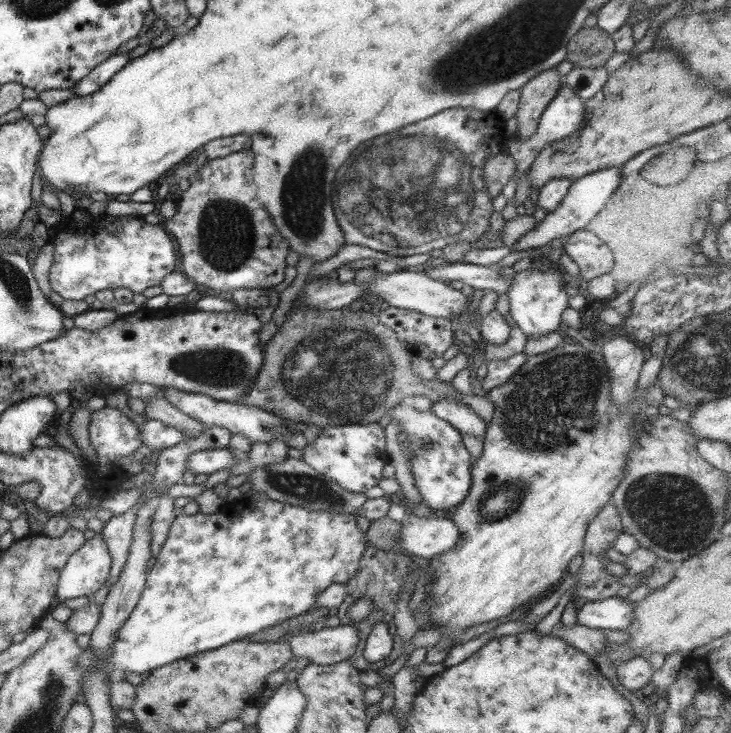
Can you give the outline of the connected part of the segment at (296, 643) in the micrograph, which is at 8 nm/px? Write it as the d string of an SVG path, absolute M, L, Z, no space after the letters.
M353 624L323 627L319 631L304 630L288 636L287 644L294 660L306 658L309 664L333 665L348 661L355 653L359 632Z

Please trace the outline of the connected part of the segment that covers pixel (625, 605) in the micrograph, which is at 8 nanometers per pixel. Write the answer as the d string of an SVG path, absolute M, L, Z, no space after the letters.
M613 597L585 602L576 612L576 624L602 631L623 631L632 620L632 606L625 598Z

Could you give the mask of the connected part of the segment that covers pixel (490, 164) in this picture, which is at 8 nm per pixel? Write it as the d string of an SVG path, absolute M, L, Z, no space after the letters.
M497 154L489 156L482 169L482 182L487 186L487 194L495 198L503 189L503 185L512 180L515 162L509 155Z

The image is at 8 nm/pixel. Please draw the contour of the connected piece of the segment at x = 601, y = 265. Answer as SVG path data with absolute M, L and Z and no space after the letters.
M585 228L573 232L563 249L567 256L577 264L581 283L611 272L614 263L612 253L598 237Z

